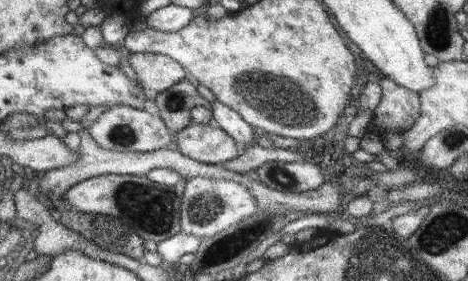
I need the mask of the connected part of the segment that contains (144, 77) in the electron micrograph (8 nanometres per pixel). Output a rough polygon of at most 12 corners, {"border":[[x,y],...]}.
{"border":[[132,53],[139,87],[166,91],[186,74],[166,55]]}

